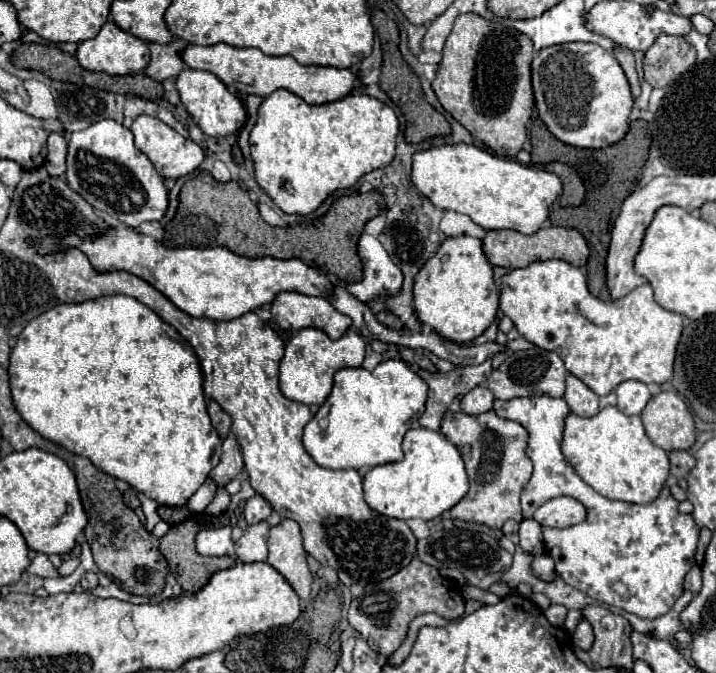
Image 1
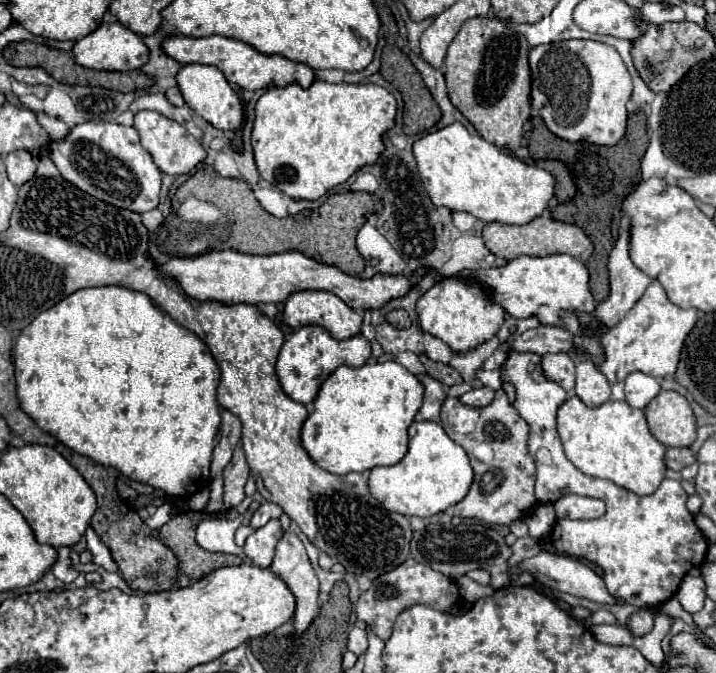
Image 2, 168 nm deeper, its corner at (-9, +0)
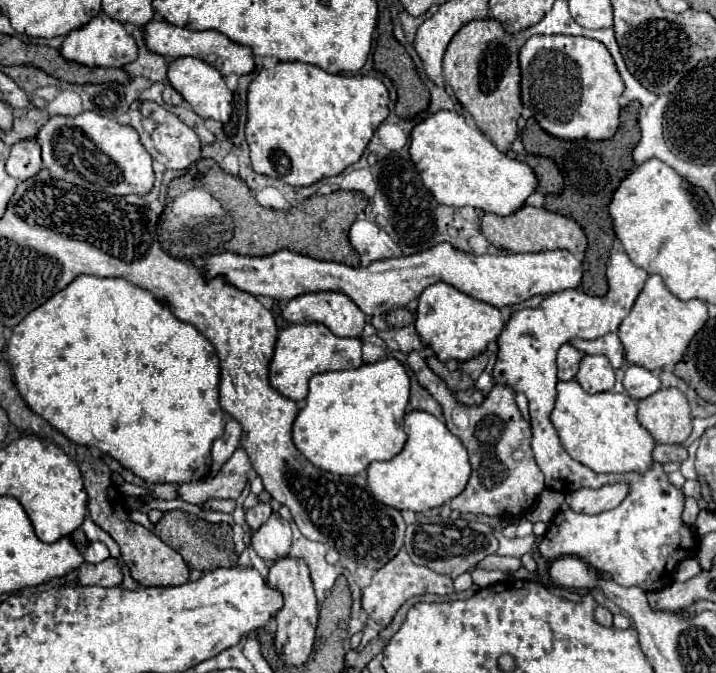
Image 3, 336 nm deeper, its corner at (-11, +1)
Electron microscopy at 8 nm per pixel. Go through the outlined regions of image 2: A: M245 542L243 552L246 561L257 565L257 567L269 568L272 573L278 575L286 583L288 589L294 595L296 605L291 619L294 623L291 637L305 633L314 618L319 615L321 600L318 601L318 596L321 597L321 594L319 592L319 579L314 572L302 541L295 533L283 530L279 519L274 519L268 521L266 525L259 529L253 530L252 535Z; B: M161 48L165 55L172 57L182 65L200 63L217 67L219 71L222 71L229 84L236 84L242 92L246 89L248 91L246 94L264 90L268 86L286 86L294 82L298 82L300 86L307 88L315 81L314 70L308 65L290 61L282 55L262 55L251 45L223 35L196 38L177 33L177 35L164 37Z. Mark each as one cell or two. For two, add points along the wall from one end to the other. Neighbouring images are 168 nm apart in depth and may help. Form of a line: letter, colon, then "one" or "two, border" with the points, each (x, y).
A: two, border (285, 531), (275, 546), (269, 568)
B: one

